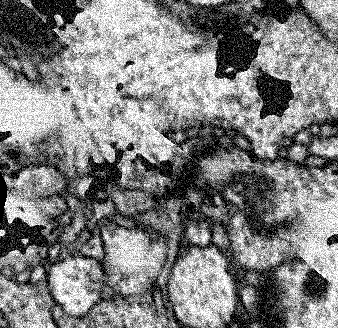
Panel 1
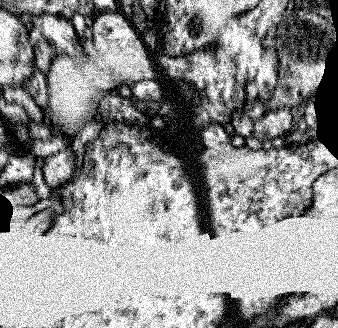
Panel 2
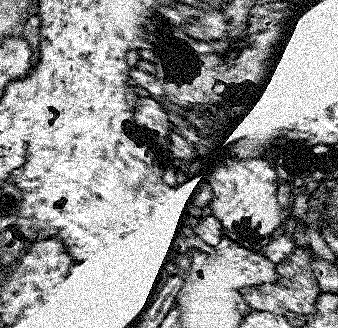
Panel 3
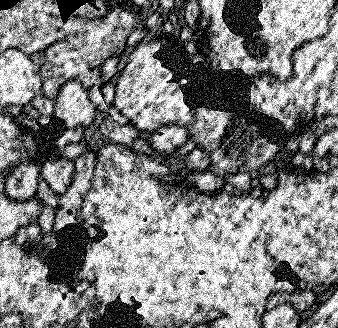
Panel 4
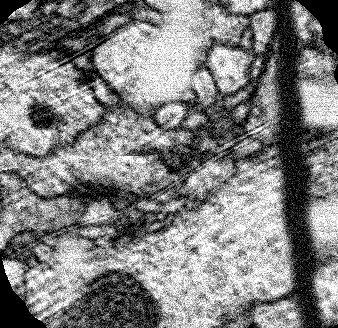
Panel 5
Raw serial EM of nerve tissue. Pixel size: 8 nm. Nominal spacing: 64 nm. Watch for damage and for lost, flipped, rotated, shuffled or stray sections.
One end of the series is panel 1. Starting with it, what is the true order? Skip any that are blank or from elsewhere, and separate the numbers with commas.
1, 2, 4, 3, 5

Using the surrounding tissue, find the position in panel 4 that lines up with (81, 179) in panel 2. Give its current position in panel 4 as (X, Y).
(91, 187)

